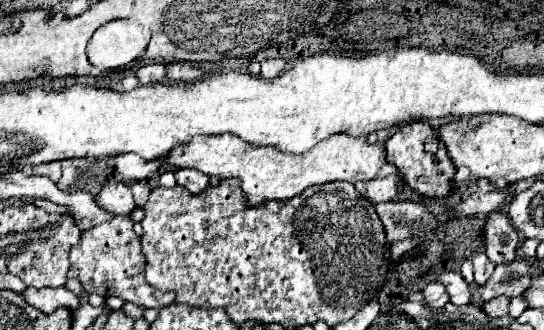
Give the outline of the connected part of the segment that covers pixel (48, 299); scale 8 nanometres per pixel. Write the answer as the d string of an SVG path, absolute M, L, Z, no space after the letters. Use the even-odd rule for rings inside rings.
M26 287L22 291L22 297L26 299L28 305L40 309L42 313L54 313L58 307L68 307L68 309L80 307L80 297L68 291L66 287L56 287L56 289Z

